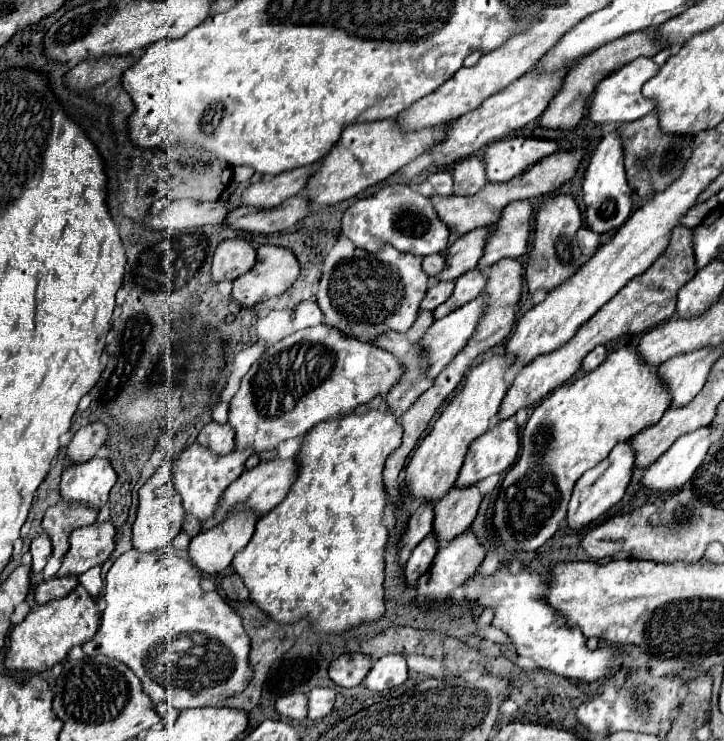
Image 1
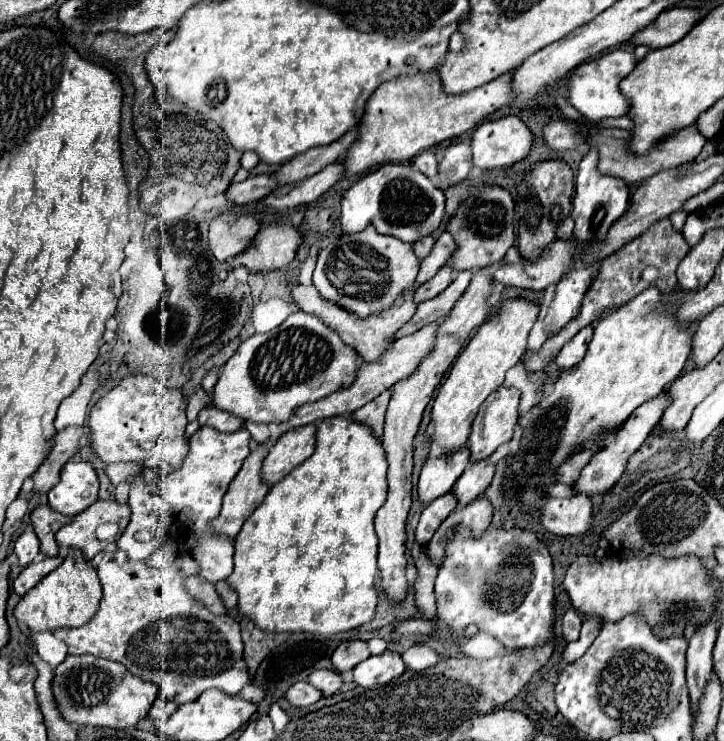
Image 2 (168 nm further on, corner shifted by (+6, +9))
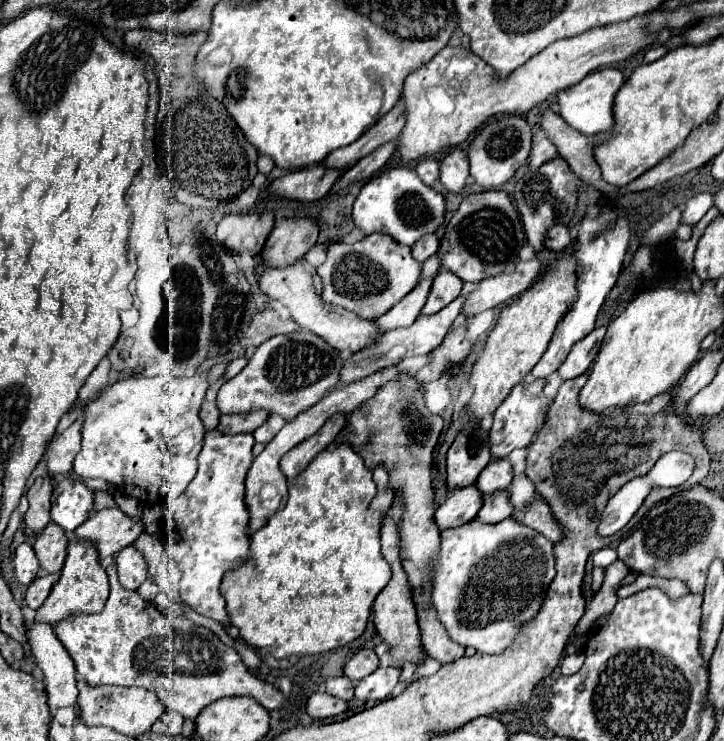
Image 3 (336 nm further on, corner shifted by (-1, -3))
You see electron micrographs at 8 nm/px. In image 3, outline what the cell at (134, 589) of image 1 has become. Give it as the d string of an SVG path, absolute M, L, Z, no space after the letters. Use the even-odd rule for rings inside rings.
M117 554L113 556L113 564L107 568L109 576L109 598L101 614L91 616L67 616L55 626L57 638L63 642L67 652L71 654L75 666L77 666L77 678L85 680L91 686L143 686L147 690L153 690L159 694L159 700L167 710L175 710L183 718L195 720L199 712L209 706L211 702L225 698L225 696L253 696L263 708L267 710L283 710L289 706L283 692L277 690L273 684L267 684L253 674L249 674L247 666L243 664L241 656L235 652L235 648L225 646L211 630L193 624L185 616L181 616L181 624L177 620L167 620L167 616L153 606L147 600L141 600L137 592L127 592L117 580Z

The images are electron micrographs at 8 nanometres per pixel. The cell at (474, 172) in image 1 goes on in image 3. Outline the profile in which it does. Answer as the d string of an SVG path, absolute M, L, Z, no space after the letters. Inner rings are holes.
M453 148L439 162L439 180L449 192L461 192L469 176L469 158L463 148Z

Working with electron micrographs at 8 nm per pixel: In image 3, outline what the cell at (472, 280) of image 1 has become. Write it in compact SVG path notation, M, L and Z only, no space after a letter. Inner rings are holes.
M461 294L457 300L453 300L447 308L439 310L437 314L431 314L431 316L419 316L411 326L407 328L397 328L397 330L389 330L385 334L379 336L379 340L355 354L351 354L349 360L345 360L343 368L341 368L341 378L339 378L339 386L343 384L351 384L355 380L361 380L365 376L371 376L387 366L395 366L397 362L401 362L403 358L409 358L409 356L417 356L417 354L429 354L433 352L445 338L447 330L451 328L453 320L461 314L461 308L463 308L463 300L465 296Z

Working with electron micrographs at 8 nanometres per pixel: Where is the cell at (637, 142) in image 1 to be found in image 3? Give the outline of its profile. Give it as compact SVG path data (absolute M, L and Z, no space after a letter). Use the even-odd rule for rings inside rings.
M543 138L541 142L537 142L537 144L533 146L527 164L529 164L529 166L541 166L543 162L547 162L547 160L551 160L551 158L555 158L555 156L557 156L555 146L551 144L551 140Z

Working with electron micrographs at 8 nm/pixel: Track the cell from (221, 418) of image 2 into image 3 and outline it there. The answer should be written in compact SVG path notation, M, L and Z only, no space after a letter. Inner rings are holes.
M251 410L243 414L223 414L219 418L217 430L223 434L241 434L241 432L253 432L267 420L267 410Z

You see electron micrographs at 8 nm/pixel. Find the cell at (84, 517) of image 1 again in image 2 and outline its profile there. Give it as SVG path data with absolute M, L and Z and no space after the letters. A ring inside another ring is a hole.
M48 504L44 506L36 506L30 514L30 520L34 524L34 532L40 540L40 552L44 556L56 556L58 554L58 544L54 534L60 530L60 526L68 524L72 518L52 510Z

